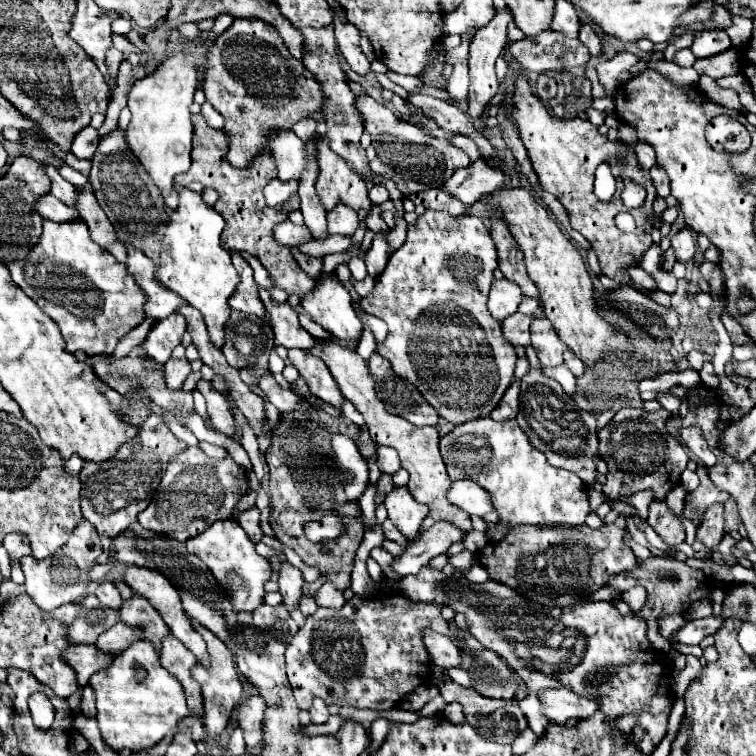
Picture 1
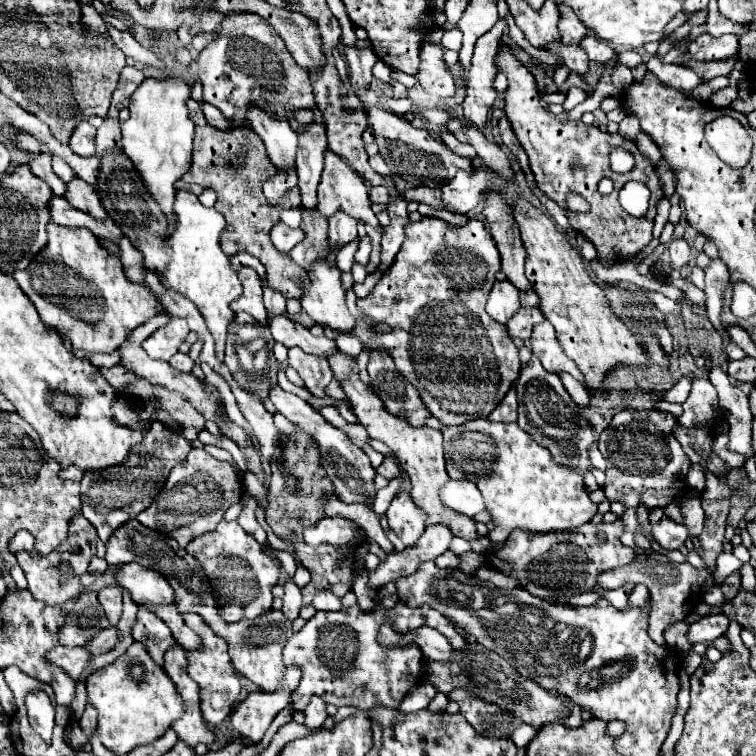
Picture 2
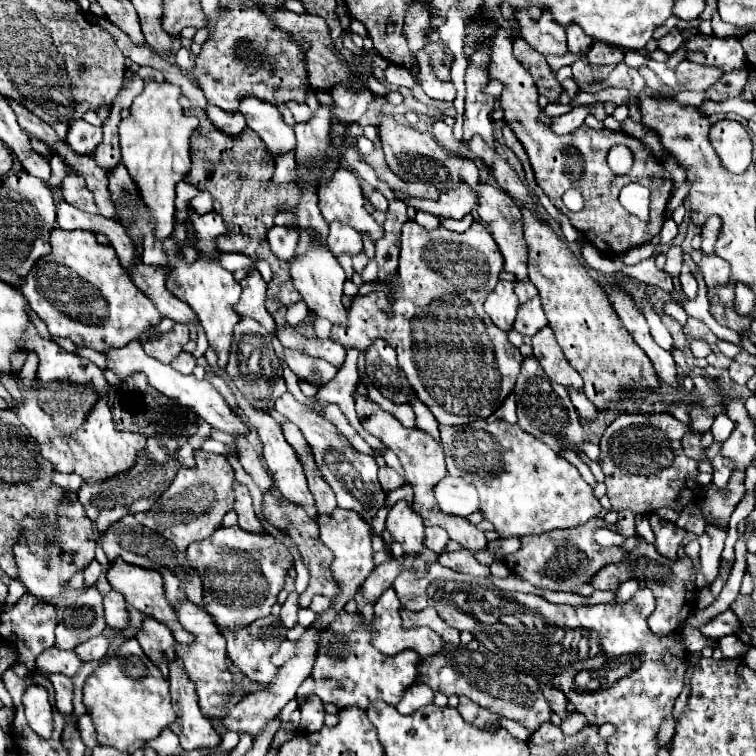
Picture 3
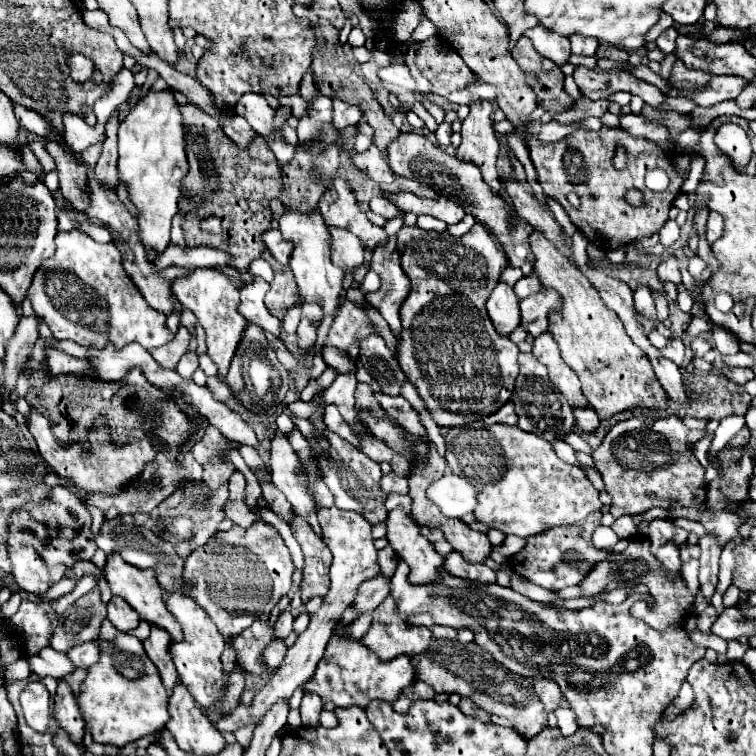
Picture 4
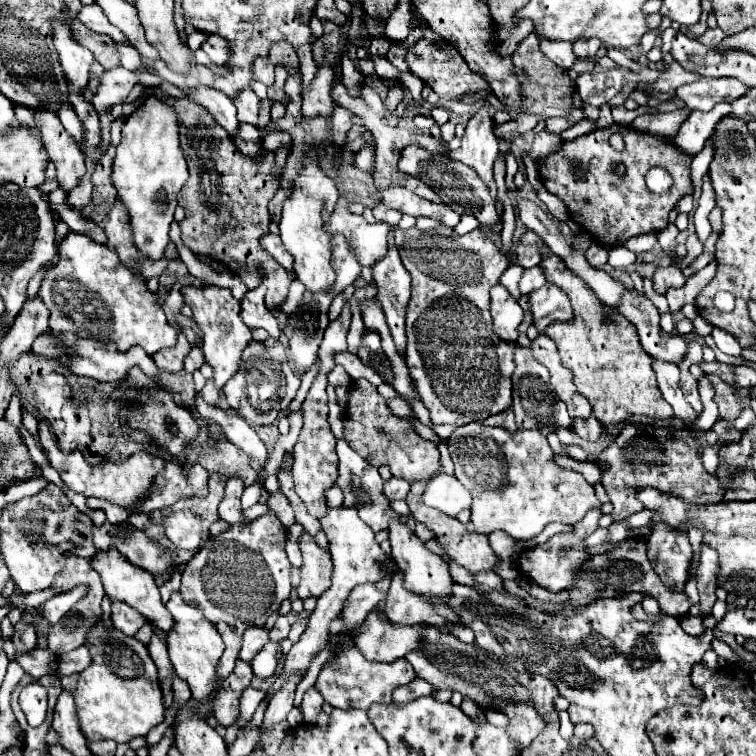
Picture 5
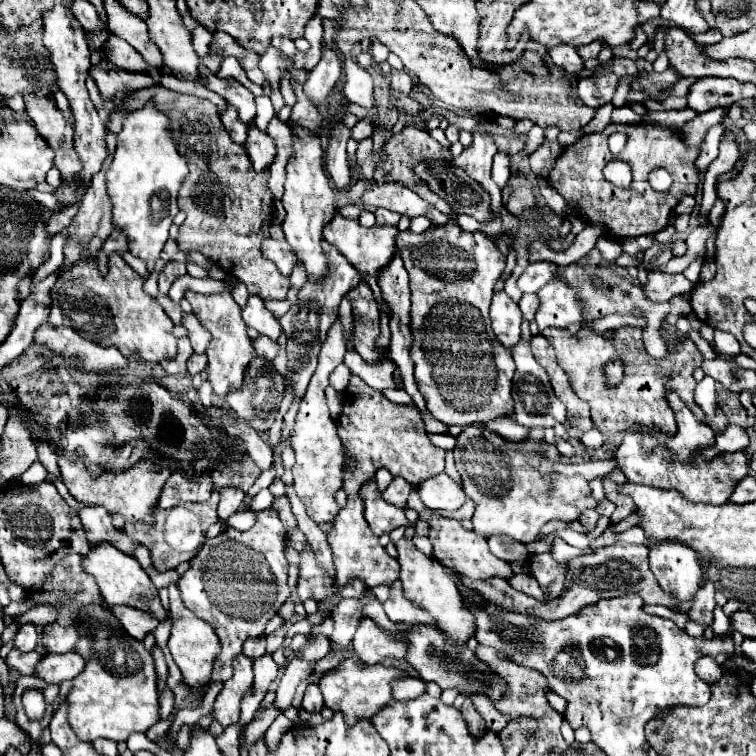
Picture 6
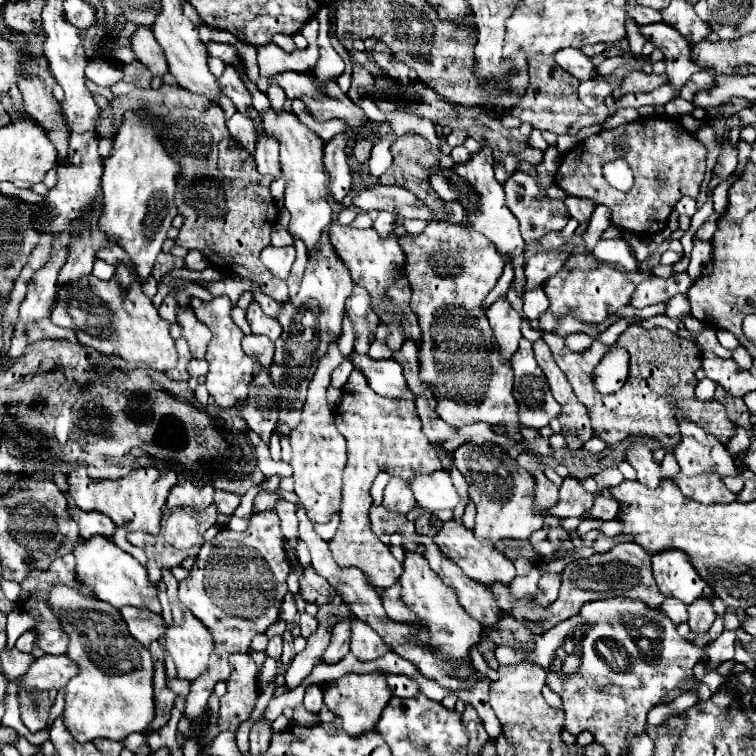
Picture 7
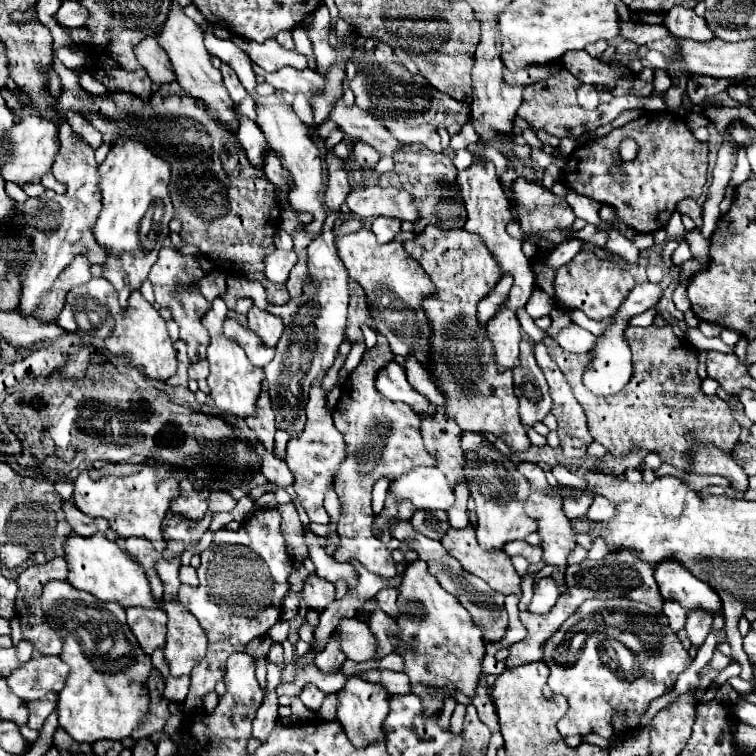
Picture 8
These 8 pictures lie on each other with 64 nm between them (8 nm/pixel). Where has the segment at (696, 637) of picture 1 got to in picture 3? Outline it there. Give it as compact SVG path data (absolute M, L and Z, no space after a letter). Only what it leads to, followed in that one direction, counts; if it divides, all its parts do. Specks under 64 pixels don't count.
M726 610L726 612L718 614L716 618L708 620L706 624L702 624L702 626L700 626L700 632L702 632L702 636L706 636L706 638L718 640L718 638L722 638L722 636L726 636L726 634L736 632L736 628L740 628L740 622L736 620L736 616L734 616L732 610Z

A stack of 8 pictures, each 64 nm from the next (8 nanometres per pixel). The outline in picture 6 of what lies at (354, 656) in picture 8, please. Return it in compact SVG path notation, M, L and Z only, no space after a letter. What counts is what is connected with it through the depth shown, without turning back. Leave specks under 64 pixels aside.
M364 618L360 622L360 628L356 630L352 646L362 662L378 664L386 658L404 660L408 650L408 640L406 634L390 636L390 632L382 630L372 618Z

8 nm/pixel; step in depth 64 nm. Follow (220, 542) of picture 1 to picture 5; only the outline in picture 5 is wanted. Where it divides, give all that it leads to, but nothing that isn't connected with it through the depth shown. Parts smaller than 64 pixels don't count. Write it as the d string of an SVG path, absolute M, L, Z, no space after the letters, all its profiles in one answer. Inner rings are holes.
M270 510L266 516L250 522L248 526L230 526L226 532L212 536L192 558L182 572L180 594L190 604L198 606L202 614L218 628L226 650L218 664L218 676L226 679L234 670L240 640L246 628L264 626L268 616L290 596L292 564L284 552L286 528ZM220 600L222 606L212 606Z

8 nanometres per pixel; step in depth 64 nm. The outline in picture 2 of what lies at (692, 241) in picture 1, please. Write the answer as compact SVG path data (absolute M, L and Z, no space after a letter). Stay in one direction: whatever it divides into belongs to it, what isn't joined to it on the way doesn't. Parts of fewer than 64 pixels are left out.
M676 238L668 244L670 250L670 260L672 260L672 268L682 268L684 264L688 264L690 260L690 244L686 242L686 238Z

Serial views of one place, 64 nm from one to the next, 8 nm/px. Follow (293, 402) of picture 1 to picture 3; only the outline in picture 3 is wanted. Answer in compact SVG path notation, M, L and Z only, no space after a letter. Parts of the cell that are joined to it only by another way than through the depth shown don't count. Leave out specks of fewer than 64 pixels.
M290 392L282 394L276 402L274 402L274 408L284 416L288 418L290 422L294 422L300 432L304 434L306 442L310 444L312 448L312 454L314 454L314 460L316 460L316 466L320 468L324 480L330 484L330 488L334 490L336 494L336 500L338 500L338 506L340 508L346 508L346 510L368 510L372 516L376 514L376 510L384 504L384 494L382 494L382 488L380 488L380 482L378 482L378 466L374 462L372 456L368 454L362 454L358 452L338 430L336 426L326 420L322 414L306 408L302 402L298 402Z

